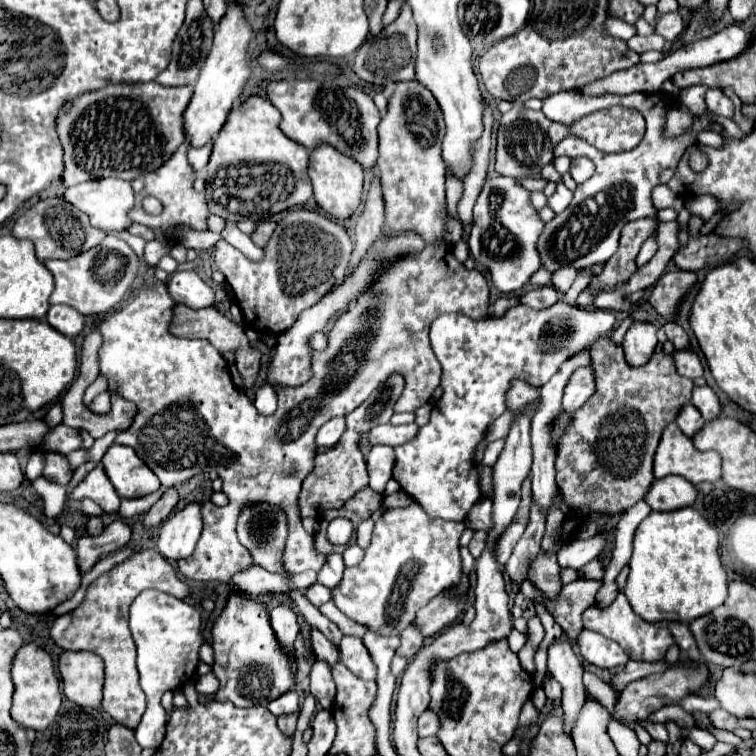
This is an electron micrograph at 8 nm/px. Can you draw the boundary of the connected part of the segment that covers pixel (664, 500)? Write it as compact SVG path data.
M669 476L669 478L655 478L653 486L647 490L643 500L649 502L653 510L669 512L683 506L691 506L695 502L695 496L697 490L689 480Z

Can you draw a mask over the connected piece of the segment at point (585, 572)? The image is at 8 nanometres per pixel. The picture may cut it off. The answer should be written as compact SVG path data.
M599 558L591 560L589 564L585 564L579 570L579 578L585 578L585 580L601 580L603 578L603 566L601 566Z

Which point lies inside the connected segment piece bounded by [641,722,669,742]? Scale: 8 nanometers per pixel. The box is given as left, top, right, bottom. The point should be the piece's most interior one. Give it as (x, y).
(658, 731)

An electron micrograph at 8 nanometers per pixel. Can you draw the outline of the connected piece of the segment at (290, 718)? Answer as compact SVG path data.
M299 710L293 714L282 715L278 718L277 725L279 726L279 729L283 732L283 734L293 737L296 730L298 716Z

